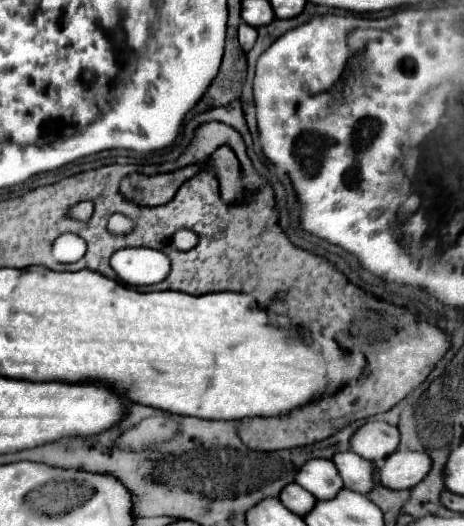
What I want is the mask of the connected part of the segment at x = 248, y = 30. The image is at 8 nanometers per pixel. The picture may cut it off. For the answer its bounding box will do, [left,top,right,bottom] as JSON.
[238,23,258,53]

